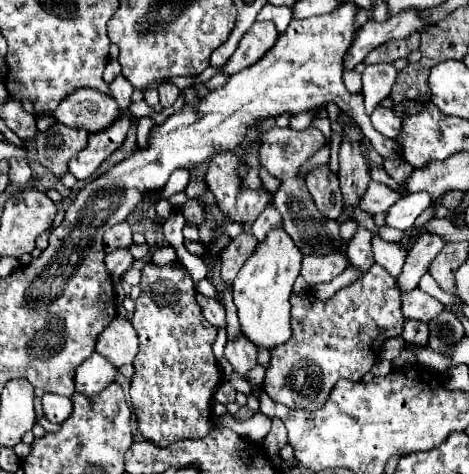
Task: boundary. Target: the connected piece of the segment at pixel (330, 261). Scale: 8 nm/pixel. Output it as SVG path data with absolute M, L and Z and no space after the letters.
M330 253L324 257L306 255L302 261L300 275L306 279L306 283L310 287L314 287L316 283L330 283L346 267L348 267L348 259L344 253Z

